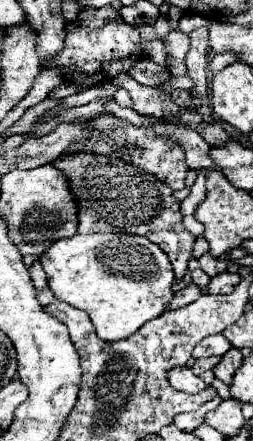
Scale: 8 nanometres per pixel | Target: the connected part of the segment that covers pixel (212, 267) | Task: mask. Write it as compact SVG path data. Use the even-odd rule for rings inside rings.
M211 254L201 256L201 258L199 258L199 266L201 266L201 270L203 270L207 276L211 276L211 278L227 270L227 262L221 260L221 258L215 258L215 256L211 256Z

